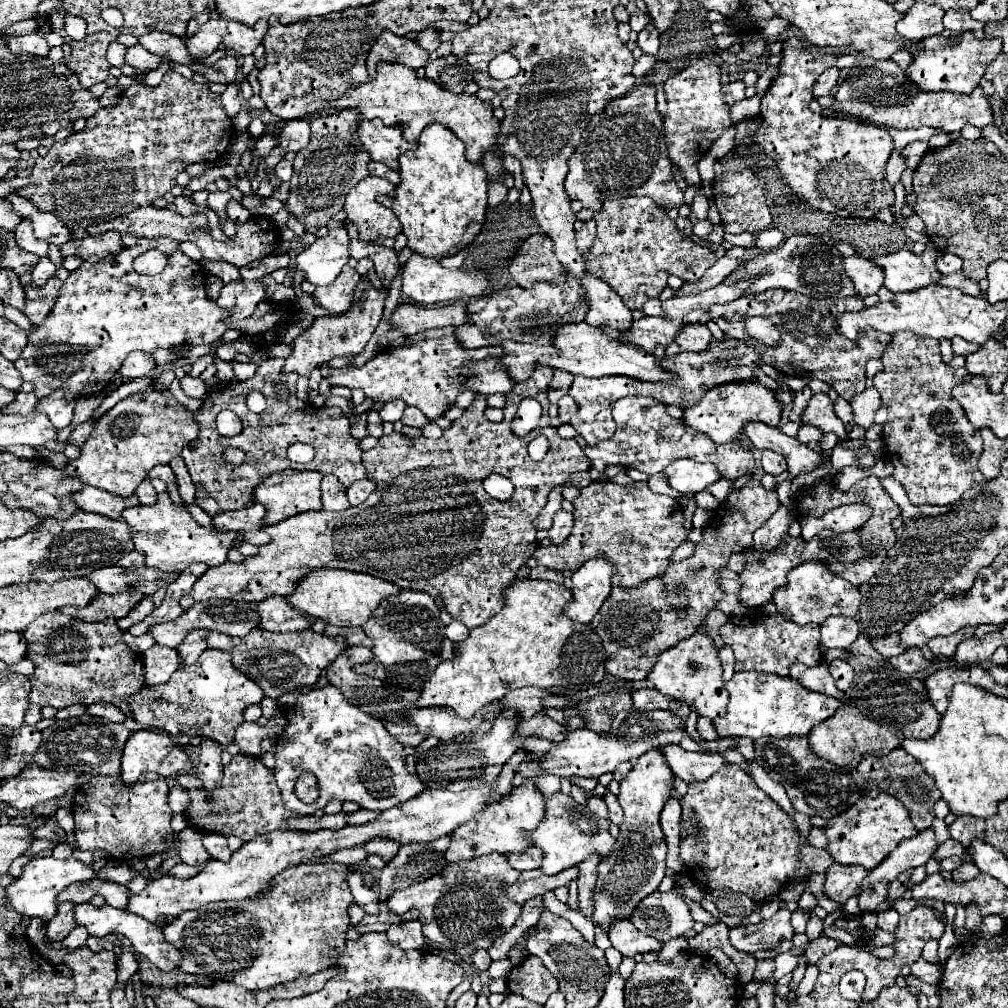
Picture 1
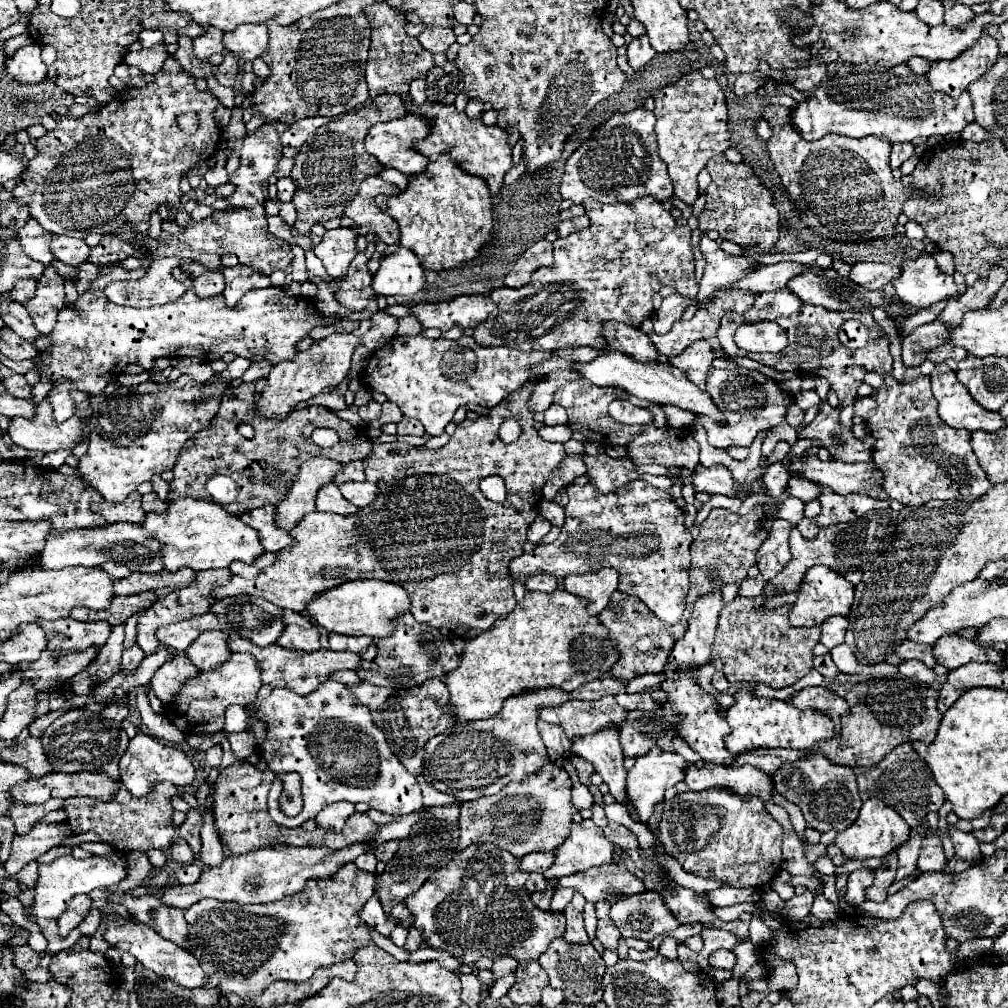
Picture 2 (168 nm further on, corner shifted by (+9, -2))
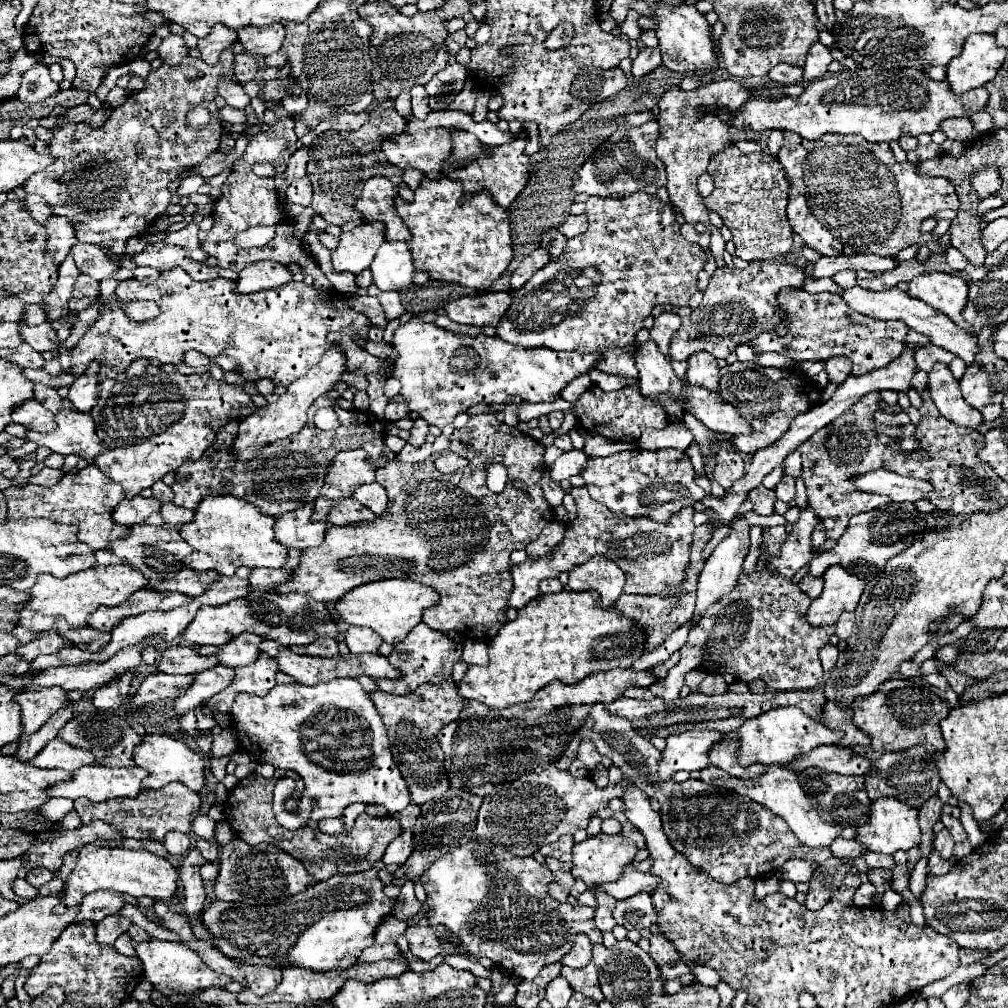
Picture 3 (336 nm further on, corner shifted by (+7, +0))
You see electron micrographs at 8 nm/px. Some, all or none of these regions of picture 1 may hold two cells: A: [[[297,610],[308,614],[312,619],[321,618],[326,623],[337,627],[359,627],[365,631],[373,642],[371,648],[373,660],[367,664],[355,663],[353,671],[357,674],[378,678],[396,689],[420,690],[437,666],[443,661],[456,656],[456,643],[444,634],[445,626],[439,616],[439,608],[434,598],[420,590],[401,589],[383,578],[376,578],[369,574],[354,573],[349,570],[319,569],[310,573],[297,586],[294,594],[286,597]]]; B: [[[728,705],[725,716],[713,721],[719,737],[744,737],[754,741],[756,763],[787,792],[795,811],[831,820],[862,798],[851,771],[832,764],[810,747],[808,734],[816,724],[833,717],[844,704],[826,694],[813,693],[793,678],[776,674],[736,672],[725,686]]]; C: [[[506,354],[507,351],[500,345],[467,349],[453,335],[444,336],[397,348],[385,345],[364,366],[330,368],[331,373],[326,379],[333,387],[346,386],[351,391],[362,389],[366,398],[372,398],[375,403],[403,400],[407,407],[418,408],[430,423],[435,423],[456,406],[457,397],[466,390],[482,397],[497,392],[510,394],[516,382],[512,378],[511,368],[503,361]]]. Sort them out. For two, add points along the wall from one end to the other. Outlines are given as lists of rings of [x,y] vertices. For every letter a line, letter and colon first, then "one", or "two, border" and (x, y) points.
A: two, border (402, 589), (397, 595), (390, 596), (384, 600), (372, 612), (362, 627)
B: two, border (807, 737), (761, 737), (754, 741)
C: one

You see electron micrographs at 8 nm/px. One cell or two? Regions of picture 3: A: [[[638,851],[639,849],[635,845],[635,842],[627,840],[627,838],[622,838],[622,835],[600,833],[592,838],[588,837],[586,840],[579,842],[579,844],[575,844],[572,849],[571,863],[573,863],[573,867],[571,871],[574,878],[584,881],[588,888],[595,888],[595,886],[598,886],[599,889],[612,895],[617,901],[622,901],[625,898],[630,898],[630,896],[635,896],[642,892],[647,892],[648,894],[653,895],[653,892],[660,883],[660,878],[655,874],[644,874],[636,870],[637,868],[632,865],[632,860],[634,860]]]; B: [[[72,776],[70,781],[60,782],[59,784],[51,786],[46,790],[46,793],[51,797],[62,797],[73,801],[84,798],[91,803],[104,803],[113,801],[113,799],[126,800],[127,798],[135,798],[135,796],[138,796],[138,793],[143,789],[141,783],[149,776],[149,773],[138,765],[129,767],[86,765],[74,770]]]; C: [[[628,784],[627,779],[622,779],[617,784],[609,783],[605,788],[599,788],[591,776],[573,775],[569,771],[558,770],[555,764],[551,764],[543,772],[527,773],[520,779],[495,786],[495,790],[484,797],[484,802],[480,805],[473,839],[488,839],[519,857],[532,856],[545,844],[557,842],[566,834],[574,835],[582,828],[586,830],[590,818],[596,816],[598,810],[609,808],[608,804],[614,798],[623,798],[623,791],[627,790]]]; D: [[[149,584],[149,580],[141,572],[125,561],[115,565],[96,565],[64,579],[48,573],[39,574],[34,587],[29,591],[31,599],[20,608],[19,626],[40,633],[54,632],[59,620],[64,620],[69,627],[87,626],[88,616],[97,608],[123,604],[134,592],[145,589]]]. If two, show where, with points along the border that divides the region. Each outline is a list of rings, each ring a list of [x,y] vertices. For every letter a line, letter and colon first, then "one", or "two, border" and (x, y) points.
A: two, border (631, 865), (629, 864), (615, 881), (599, 883), (597, 885)
B: one
C: one
D: one

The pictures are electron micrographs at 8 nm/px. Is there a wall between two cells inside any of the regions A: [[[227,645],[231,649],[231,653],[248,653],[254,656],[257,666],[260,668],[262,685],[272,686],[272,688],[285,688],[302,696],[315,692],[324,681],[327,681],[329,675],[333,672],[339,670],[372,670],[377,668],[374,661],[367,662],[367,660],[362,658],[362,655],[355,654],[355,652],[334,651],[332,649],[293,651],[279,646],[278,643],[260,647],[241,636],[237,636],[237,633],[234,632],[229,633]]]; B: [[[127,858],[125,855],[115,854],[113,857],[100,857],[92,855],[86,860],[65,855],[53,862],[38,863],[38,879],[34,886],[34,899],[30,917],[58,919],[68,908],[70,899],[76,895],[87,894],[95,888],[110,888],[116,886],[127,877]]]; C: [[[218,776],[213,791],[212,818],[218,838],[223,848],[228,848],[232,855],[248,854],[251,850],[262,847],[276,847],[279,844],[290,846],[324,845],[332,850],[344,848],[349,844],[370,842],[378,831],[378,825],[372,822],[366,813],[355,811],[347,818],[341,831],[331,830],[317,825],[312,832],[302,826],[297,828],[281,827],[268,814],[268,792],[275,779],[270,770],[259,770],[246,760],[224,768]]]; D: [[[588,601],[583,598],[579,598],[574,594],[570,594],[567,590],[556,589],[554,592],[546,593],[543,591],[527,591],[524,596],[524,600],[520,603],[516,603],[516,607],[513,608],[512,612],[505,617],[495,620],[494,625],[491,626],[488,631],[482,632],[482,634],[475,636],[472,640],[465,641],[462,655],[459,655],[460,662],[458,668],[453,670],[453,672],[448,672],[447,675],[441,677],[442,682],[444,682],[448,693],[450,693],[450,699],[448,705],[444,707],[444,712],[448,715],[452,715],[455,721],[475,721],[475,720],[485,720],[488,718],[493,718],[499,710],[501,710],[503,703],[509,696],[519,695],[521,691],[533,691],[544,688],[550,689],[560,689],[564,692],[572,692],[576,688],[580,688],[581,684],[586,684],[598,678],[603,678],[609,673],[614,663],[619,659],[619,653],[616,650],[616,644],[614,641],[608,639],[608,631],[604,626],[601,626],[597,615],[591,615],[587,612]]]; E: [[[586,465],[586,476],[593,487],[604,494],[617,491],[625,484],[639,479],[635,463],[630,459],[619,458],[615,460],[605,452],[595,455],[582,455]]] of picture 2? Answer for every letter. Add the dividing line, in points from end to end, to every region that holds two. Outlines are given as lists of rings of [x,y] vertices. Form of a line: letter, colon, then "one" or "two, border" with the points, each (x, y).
A: one
B: one
C: one
D: one
E: one

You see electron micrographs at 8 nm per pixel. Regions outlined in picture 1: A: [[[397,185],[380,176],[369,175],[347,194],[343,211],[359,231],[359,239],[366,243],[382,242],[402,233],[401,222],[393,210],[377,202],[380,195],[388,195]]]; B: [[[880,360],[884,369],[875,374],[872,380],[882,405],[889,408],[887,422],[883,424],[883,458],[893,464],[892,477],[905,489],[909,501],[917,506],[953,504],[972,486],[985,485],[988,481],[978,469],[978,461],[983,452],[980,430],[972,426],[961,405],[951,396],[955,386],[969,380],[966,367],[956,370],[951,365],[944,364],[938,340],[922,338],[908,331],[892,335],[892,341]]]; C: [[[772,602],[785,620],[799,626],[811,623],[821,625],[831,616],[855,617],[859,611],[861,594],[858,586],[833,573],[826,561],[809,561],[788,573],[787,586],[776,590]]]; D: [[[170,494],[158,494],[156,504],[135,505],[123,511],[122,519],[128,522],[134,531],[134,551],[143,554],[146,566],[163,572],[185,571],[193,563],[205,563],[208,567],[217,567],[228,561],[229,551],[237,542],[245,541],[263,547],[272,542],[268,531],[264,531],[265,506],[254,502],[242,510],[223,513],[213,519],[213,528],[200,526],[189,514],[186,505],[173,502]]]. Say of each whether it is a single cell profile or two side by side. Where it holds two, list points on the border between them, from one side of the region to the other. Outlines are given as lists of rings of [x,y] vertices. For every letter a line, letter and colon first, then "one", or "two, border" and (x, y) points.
A: one
B: one
C: one
D: two, border (214, 525), (239, 532), (243, 535), (244, 540)

